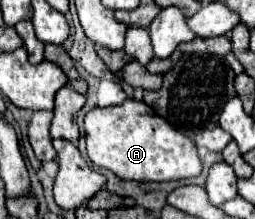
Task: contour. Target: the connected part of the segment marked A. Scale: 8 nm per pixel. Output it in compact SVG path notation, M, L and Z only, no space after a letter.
M124 100L118 106L108 108L94 108L84 118L84 130L86 130L86 144L88 144L88 156L98 168L106 168L114 172L116 176L125 181L136 182L166 182L169 178L194 178L202 172L202 162L196 152L196 144L192 138L180 134L168 120L156 116L156 114L140 114L136 108L146 108L144 102L138 100Z

